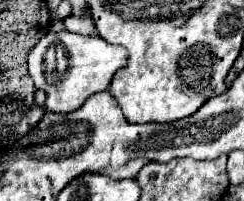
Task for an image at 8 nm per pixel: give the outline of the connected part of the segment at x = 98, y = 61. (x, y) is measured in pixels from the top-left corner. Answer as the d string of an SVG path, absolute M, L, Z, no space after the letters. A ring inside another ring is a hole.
M49 31L27 55L27 71L37 89L47 95L47 111L73 113L87 97L105 91L115 75L127 63L127 51L123 47L109 45L99 35L75 35L69 31Z

